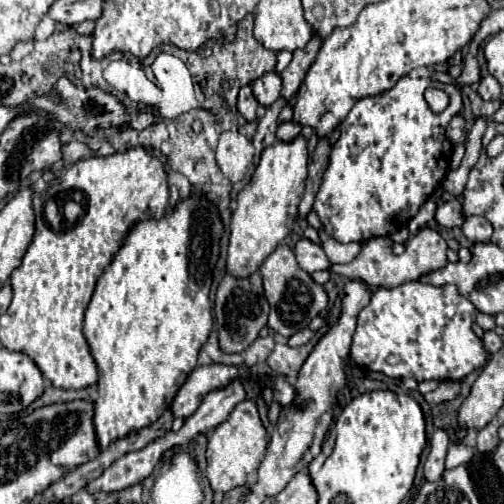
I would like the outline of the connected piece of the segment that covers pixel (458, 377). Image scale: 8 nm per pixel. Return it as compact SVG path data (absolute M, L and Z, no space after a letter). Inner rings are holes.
M411 281L395 289L375 289L367 307L357 317L357 331L351 345L351 363L369 371L385 373L387 377L413 377L415 381L463 381L469 373L483 369L487 351L481 339L473 333L475 307L453 285L435 287L423 281Z

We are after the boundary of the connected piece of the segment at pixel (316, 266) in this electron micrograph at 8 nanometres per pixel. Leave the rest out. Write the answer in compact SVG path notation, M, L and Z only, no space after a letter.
M301 239L295 245L295 257L297 257L297 263L301 265L301 269L307 273L327 271L331 267L325 251L319 245L311 243L309 239Z

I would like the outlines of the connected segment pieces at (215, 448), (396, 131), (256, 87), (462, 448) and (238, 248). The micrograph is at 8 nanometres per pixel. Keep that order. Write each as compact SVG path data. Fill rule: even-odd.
M241 401L227 421L223 421L215 431L209 435L207 445L207 479L213 491L229 493L235 487L247 483L247 475L255 471L265 455L267 447L267 433L261 425L257 405L253 401Z
M401 77L397 85L375 97L359 99L345 121L341 121L341 137L333 145L329 155L329 167L325 169L325 179L315 195L313 211L319 215L327 235L339 243L367 241L381 235L393 235L397 229L405 227L419 207L433 195L449 169L449 139L445 137L445 127L455 115L463 111L463 97L455 85L433 81L431 77ZM427 87L443 89L451 103L443 113L433 113L423 97Z
M265 73L257 81L253 81L251 87L253 87L253 95L255 95L257 103L263 107L269 107L271 103L275 103L279 99L281 77L275 73Z
M451 445L451 447L449 447L449 453L447 453L445 467L447 467L447 469L459 467L459 465L467 463L471 457L473 457L471 447L467 447L467 445Z
M299 135L293 143L275 143L261 153L251 181L239 191L237 207L231 217L231 235L227 249L227 273L247 279L289 235L297 205L305 191L307 179L307 139Z

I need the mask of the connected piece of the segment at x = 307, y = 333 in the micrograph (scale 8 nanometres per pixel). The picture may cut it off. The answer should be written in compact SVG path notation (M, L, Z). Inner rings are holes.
M305 328L303 331L295 333L295 335L289 339L289 345L291 345L291 347L301 347L301 345L305 345L305 343L307 343L307 341L309 341L313 335L315 335L315 331Z

